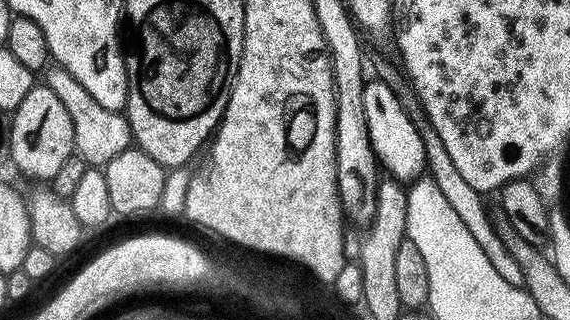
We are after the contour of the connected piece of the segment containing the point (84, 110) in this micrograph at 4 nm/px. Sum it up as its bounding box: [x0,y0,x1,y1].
[43,67,134,167]

